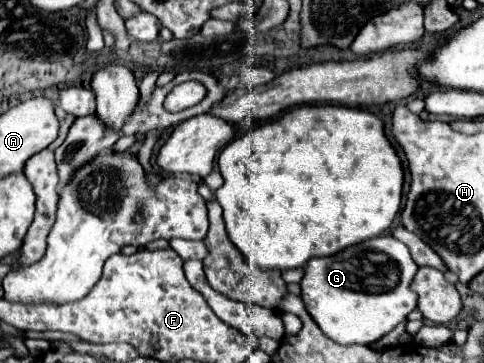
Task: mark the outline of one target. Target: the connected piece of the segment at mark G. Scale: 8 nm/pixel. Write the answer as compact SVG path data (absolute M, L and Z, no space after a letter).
M377 236L341 252L325 258L313 258L305 266L305 274L301 284L301 300L309 310L311 318L317 326L337 344L371 344L391 332L397 324L401 324L407 314L417 306L417 294L409 290L409 284L417 272L417 264L413 262L409 250L403 242L395 240L393 236Z

